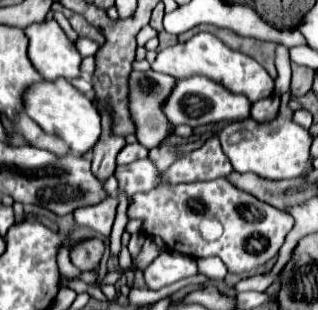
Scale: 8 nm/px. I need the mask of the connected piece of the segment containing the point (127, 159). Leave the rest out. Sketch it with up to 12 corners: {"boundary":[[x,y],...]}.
{"boundary":[[132,143],[118,153],[116,165],[146,159],[148,149]]}

